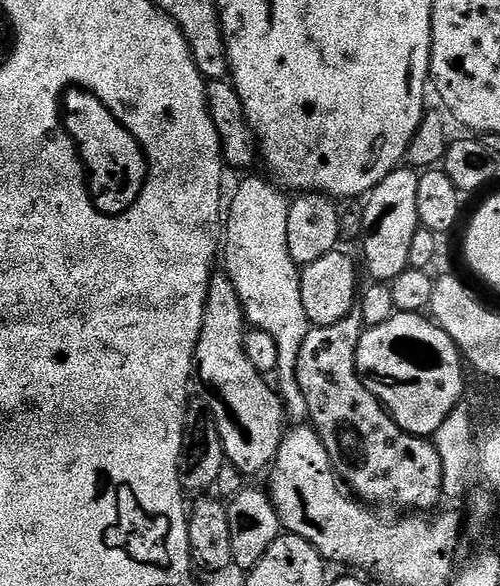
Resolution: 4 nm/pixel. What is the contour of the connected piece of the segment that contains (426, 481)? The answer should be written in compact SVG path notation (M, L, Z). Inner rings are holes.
M354 309L348 315L343 316L339 321L335 321L326 327L313 327L307 333L307 337L303 341L303 349L299 349L299 361L297 362L297 380L302 393L305 395L305 405L307 408L307 415L312 426L317 428L317 432L321 434L323 445L328 449L329 456L332 457L334 464L339 465L340 470L345 470L344 478L353 484L351 491L354 496L362 497L364 502L369 505L381 505L377 503L398 503L401 509L433 509L438 506L437 502L441 499L441 486L447 483L445 478L445 470L441 464L441 454L437 451L436 442L430 441L428 438L420 435L412 435L401 428L392 415L386 411L383 404L376 399L367 389L367 385L361 380L361 375L357 371L357 342L361 339L361 332L363 330L363 320L361 318L360 310Z

